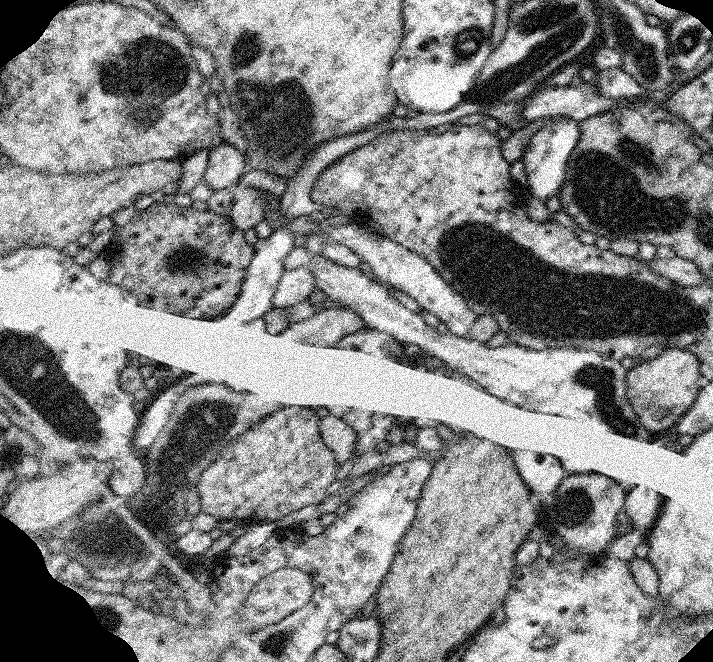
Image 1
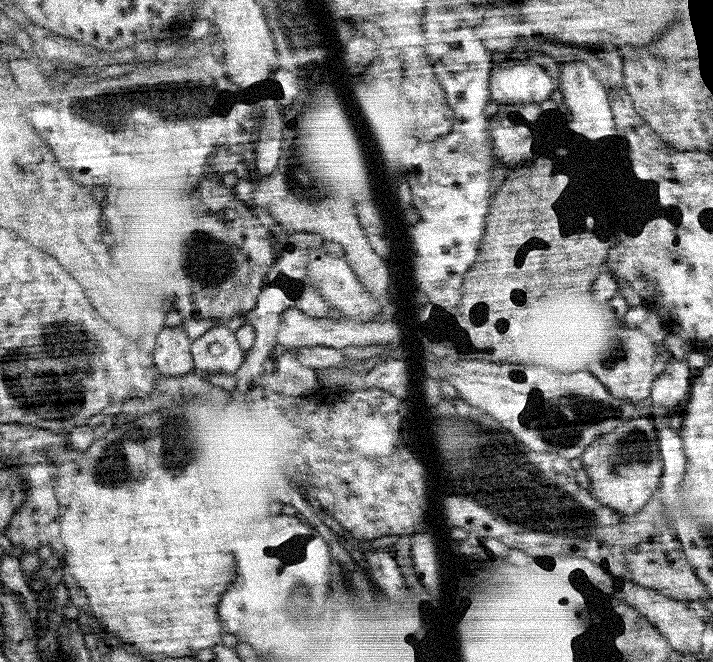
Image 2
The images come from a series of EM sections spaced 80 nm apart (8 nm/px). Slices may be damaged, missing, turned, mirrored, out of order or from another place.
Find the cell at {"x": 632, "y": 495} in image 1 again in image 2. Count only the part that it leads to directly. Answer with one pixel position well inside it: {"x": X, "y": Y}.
{"x": 671, "y": 389}

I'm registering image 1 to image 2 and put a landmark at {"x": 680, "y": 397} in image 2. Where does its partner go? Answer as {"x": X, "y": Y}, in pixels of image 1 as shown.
{"x": 654, "y": 509}

